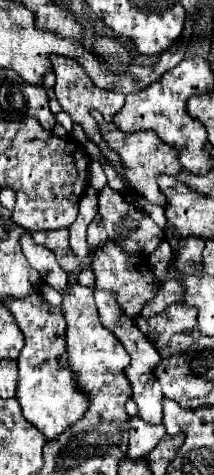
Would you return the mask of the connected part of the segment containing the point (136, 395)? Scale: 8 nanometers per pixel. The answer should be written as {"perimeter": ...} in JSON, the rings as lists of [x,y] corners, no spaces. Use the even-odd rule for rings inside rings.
{"perimeter":[[[94,290],[94,298],[96,298],[96,306],[98,306],[98,312],[100,312],[100,320],[106,328],[110,328],[118,340],[124,344],[126,352],[130,354],[132,362],[130,366],[126,368],[126,376],[132,384],[132,400],[138,404],[138,418],[150,422],[150,424],[162,424],[162,390],[160,390],[160,384],[154,376],[154,368],[158,368],[160,364],[160,354],[156,350],[156,346],[150,342],[150,338],[146,338],[138,326],[134,324],[132,318],[128,318],[120,308],[118,308],[118,302],[116,302],[116,296],[112,292],[102,292],[102,290]]]}

